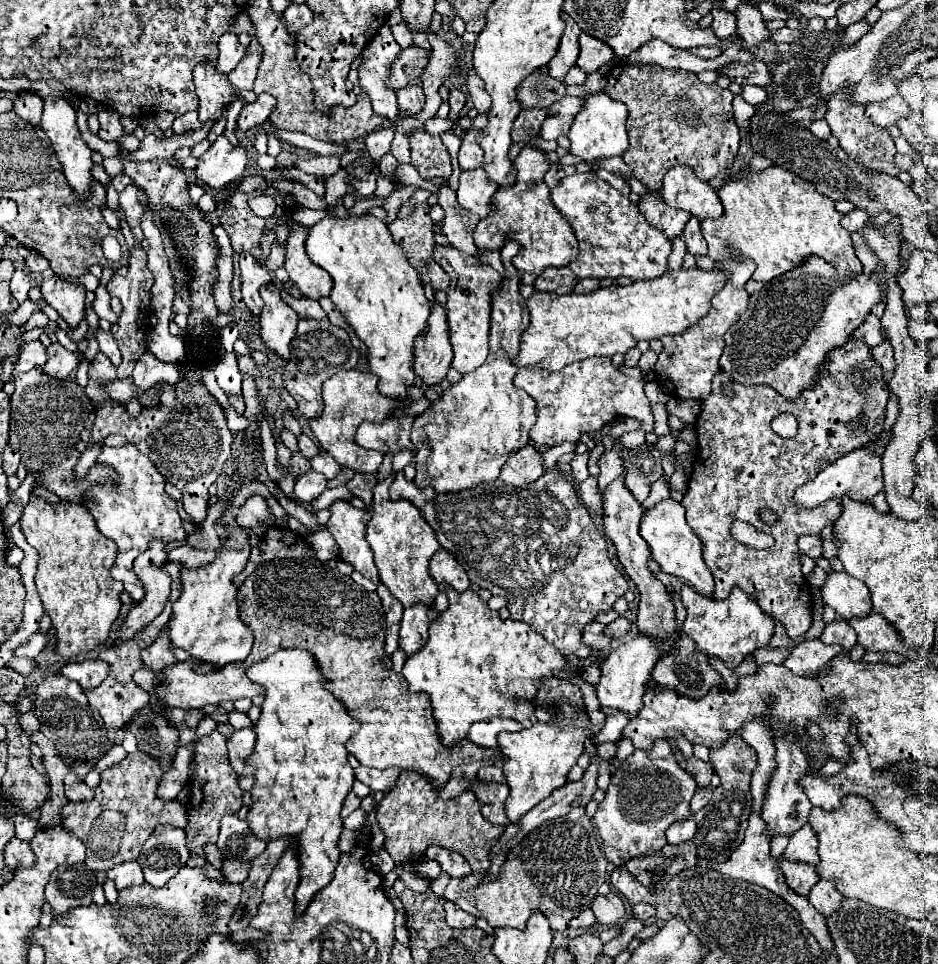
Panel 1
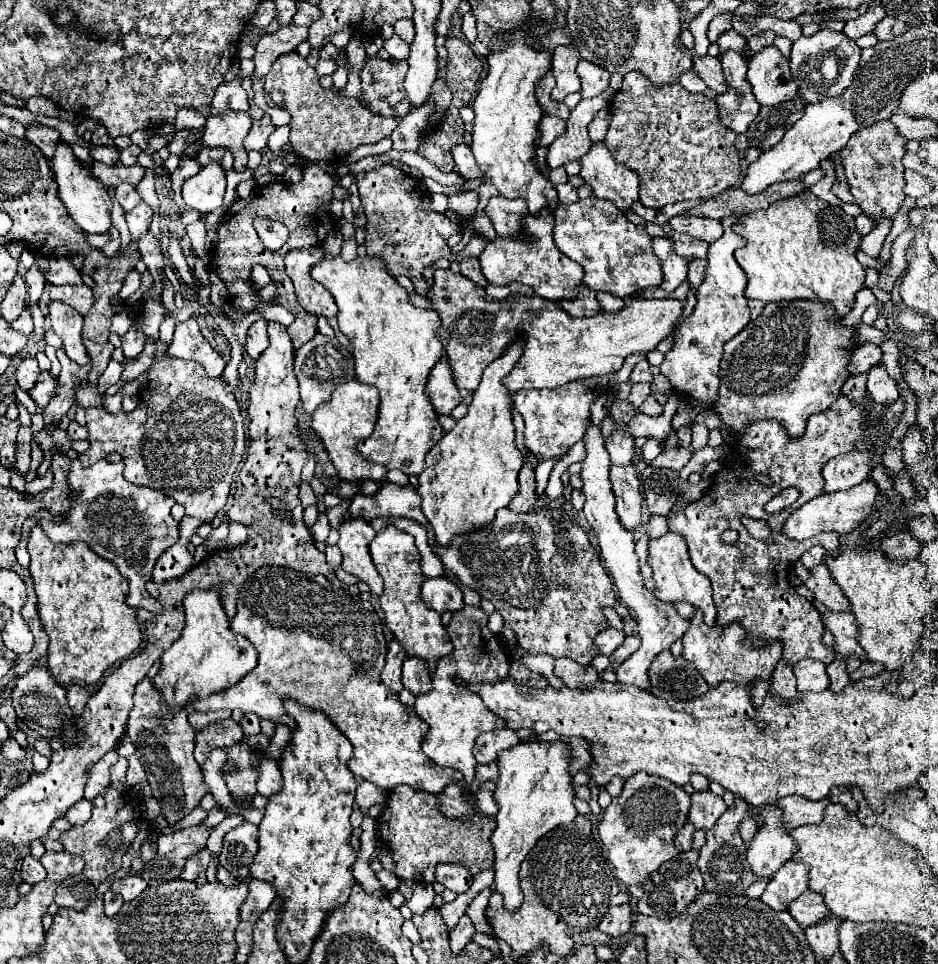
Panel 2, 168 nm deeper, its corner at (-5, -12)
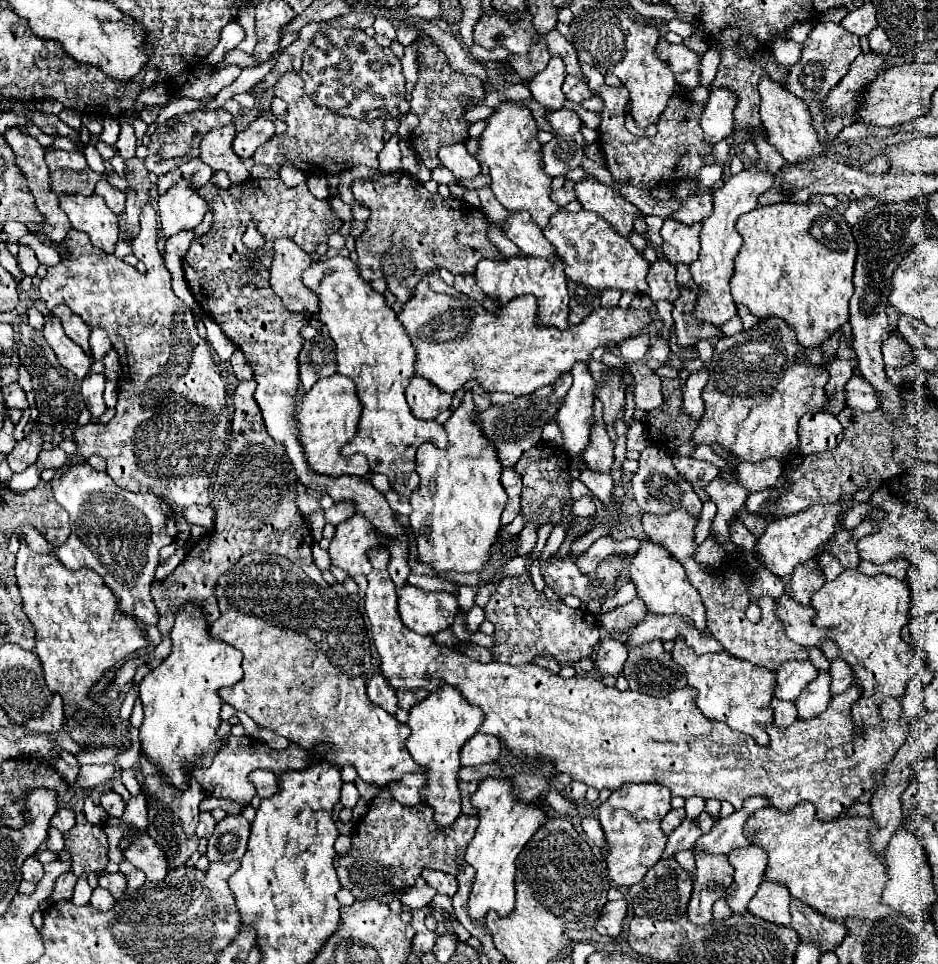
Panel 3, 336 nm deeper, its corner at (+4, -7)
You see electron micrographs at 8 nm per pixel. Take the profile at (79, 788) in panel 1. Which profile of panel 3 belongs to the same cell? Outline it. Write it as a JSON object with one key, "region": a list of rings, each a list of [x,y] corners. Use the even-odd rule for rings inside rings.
{"region":[[[59,808],[59,812],[55,812],[55,816],[51,818],[49,826],[51,828],[57,828],[59,832],[69,832],[75,824],[75,814],[69,810],[69,808]]]}

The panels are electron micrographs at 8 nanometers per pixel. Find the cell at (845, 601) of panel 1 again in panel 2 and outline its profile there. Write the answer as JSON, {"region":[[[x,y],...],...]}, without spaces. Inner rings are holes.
{"region":[[[816,565],[812,569],[812,577],[806,581],[806,587],[830,611],[852,611],[852,607],[848,605],[848,597],[844,597],[842,589],[832,581],[832,575],[828,573],[826,565]]]}

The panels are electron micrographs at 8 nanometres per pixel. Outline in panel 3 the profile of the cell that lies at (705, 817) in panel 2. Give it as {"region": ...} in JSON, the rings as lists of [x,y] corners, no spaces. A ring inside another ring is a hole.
{"region":[[[685,818],[683,824],[675,832],[671,832],[671,836],[667,836],[667,848],[663,850],[661,858],[667,860],[667,858],[673,858],[681,850],[689,850],[697,842],[699,836],[701,836],[701,830],[695,824],[695,820]]]}

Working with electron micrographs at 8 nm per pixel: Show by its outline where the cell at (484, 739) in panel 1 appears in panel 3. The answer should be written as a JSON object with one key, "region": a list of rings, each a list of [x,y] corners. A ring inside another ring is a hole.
{"region":[[[475,734],[461,748],[461,768],[493,762],[493,760],[499,758],[499,754],[501,754],[501,744],[495,736]]]}

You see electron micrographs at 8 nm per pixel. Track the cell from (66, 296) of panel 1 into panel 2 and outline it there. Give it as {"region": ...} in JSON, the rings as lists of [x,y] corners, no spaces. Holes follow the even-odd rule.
{"region":[[[50,301],[48,303],[50,311],[50,325],[54,333],[64,341],[64,351],[66,355],[76,361],[78,365],[86,365],[90,361],[84,345],[82,345],[82,315],[76,313],[70,305],[64,305],[62,301]]]}

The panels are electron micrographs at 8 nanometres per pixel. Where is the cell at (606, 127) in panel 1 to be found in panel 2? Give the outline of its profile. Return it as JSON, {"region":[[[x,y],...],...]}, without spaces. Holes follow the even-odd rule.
{"region":[[[596,141],[592,143],[590,151],[580,159],[580,177],[592,187],[596,197],[608,199],[612,201],[620,211],[626,211],[632,207],[632,203],[638,199],[638,177],[632,169],[628,169],[626,165],[620,165],[612,153],[612,149],[606,147],[604,141]]]}

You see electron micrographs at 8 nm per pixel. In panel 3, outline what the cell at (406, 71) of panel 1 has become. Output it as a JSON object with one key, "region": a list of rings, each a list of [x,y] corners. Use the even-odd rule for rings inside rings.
{"region":[[[319,28],[313,42],[303,52],[299,76],[305,82],[305,94],[315,104],[355,120],[371,122],[375,118],[383,118],[401,100],[405,100],[401,60],[391,48],[385,50],[365,32],[355,28]]]}

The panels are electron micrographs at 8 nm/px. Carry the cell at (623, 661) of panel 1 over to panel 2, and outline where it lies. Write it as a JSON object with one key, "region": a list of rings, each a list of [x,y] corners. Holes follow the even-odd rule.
{"region":[[[590,425],[586,435],[584,435],[584,443],[586,443],[586,459],[584,459],[584,467],[582,467],[582,481],[584,481],[584,495],[586,495],[586,503],[584,503],[584,515],[588,519],[588,525],[594,529],[596,537],[598,537],[598,545],[600,545],[600,553],[602,553],[602,561],[604,567],[610,571],[614,585],[618,589],[618,597],[624,605],[628,605],[634,615],[638,617],[638,633],[642,639],[642,645],[636,653],[632,653],[618,669],[616,669],[616,679],[620,683],[629,683],[636,685],[640,689],[648,689],[650,681],[648,681],[648,669],[654,661],[654,657],[658,657],[658,653],[662,653],[664,649],[670,649],[670,645],[678,639],[684,637],[684,633],[688,631],[690,621],[680,617],[674,609],[672,603],[666,601],[656,601],[656,595],[652,591],[648,591],[644,587],[644,581],[640,577],[640,563],[638,563],[638,555],[634,553],[634,535],[628,533],[624,527],[620,527],[618,515],[614,511],[614,493],[612,493],[612,485],[608,481],[608,473],[610,473],[610,457],[608,451],[604,449],[604,439],[598,427]]]}

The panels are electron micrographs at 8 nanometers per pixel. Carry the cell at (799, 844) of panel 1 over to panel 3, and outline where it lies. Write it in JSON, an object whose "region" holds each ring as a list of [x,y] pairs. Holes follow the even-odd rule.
{"region":[[[763,880],[757,894],[749,902],[749,912],[771,924],[791,926],[789,902],[791,902],[791,896],[789,896],[787,888],[783,888],[781,884]]]}

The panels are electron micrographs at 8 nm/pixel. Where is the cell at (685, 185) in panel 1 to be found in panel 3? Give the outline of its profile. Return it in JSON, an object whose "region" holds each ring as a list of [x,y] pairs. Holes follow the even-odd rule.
{"region":[[[667,218],[661,228],[661,236],[663,236],[661,250],[663,250],[665,260],[669,260],[675,268],[679,264],[689,266],[693,260],[697,260],[699,232],[701,232],[701,224],[683,226],[683,224],[677,224],[675,220]]]}

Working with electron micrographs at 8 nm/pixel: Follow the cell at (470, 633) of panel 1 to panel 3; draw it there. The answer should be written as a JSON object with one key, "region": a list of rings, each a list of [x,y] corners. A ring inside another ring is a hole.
{"region":[[[441,686],[439,692],[429,694],[423,702],[419,702],[415,708],[409,710],[409,722],[407,724],[411,728],[411,736],[407,738],[405,746],[407,746],[409,754],[415,758],[415,762],[427,770],[425,772],[425,786],[423,786],[423,792],[419,792],[419,796],[423,796],[423,804],[427,804],[429,808],[433,808],[433,820],[435,820],[435,824],[439,828],[447,828],[461,814],[461,796],[459,796],[459,788],[457,788],[459,752],[461,752],[461,746],[483,724],[483,712],[479,712],[477,706],[471,706],[453,686]]]}

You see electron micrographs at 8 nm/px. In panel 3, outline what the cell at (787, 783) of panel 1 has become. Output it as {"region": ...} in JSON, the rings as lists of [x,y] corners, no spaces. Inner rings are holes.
{"region":[[[759,846],[735,848],[729,856],[729,862],[735,868],[735,876],[733,884],[727,888],[727,894],[723,898],[727,900],[731,912],[745,916],[749,900],[755,896],[759,884],[763,882],[767,852],[763,852],[763,848]]]}

